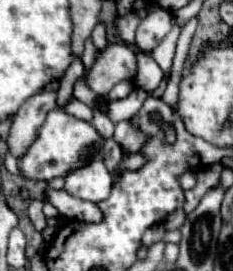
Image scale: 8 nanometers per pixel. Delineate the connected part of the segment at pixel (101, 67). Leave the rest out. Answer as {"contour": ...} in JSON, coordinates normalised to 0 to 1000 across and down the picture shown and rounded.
{"contour":[[[472,162],[429,214],[412,214],[395,258],[378,266],[369,295],[378,317],[455,354],[489,310],[506,303],[567,303],[584,288],[584,192],[541,162]]]}

